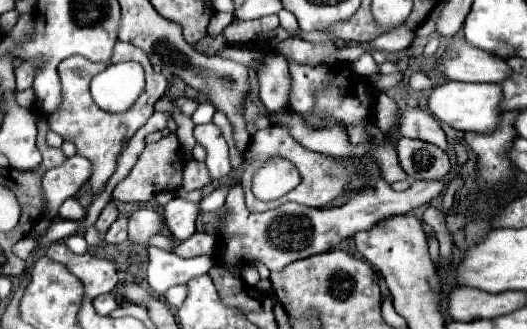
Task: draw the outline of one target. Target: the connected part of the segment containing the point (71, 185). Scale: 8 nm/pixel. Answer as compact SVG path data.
M74 154L62 166L48 170L42 180L44 198L48 202L44 216L54 218L60 204L66 198L72 198L80 190L80 186L90 178L90 170L92 170L90 160L82 158L80 154Z

